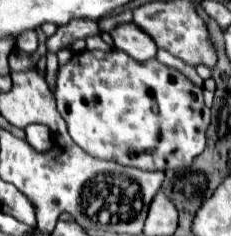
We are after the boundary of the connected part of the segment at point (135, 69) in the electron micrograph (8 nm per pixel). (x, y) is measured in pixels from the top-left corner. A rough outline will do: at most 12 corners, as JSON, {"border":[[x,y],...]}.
{"border":[[73,53],[73,141],[145,171],[205,149],[203,89],[157,59]]}

